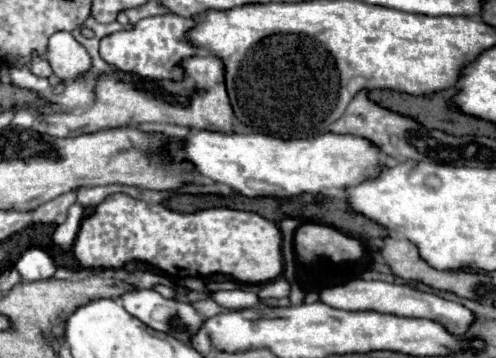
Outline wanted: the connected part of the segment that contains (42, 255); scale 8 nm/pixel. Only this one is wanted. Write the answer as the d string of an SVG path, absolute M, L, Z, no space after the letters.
M28 248L16 262L16 268L24 280L50 278L56 271L52 256L40 248Z

